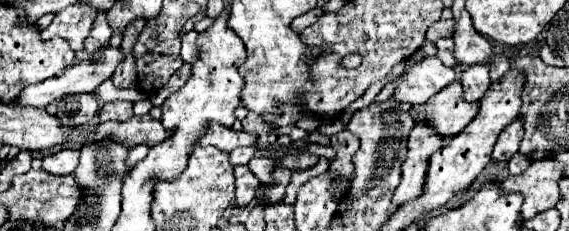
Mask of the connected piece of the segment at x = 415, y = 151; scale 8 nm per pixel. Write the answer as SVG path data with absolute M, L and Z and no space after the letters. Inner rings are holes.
M417 122L415 128L409 134L409 152L407 160L403 162L403 174L401 184L397 186L393 194L393 202L407 202L419 196L423 190L423 176L427 170L427 160L431 154L435 154L439 148L443 148L445 138L427 122Z

